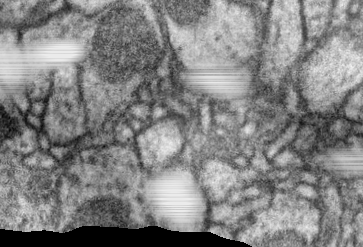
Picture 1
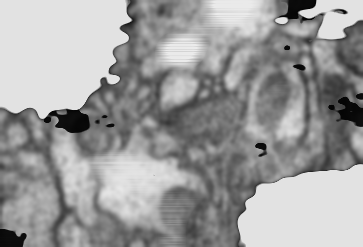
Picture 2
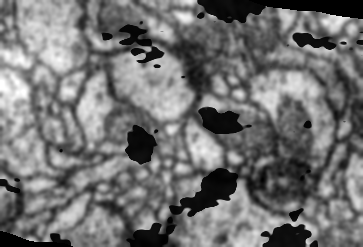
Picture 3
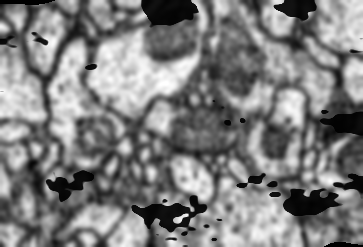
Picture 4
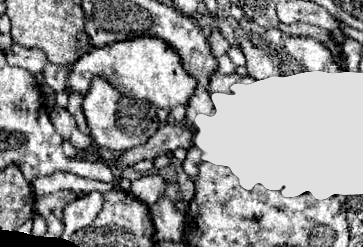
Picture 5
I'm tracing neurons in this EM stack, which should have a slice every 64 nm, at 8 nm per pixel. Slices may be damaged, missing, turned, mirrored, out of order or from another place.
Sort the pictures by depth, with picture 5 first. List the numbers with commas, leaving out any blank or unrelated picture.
5, 3, 2, 4, 1

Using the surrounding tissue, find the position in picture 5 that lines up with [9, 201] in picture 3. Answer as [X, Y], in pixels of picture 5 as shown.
[25, 203]

